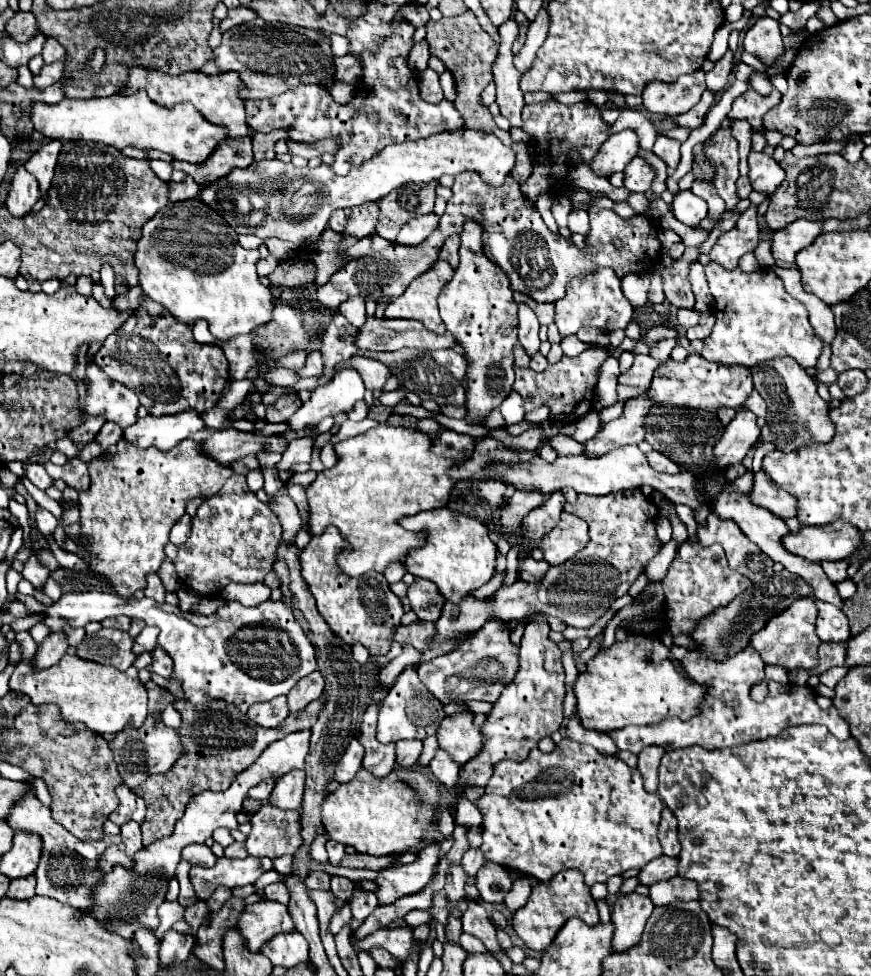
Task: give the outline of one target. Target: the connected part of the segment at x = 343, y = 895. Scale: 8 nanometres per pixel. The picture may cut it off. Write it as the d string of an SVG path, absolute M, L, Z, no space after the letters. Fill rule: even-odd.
M333 876L333 878L331 878L331 890L337 892L338 898L346 901L353 894L354 882L351 882L351 880L346 877Z

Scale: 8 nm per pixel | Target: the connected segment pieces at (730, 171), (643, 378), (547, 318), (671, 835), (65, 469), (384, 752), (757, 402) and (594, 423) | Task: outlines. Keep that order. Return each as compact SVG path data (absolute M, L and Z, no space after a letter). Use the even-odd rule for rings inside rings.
M719 128L707 142L705 142L705 156L711 162L715 170L713 186L717 188L717 194L725 200L727 208L735 208L739 202L735 194L735 180L739 178L739 144L731 136L731 128Z
M637 354L633 366L627 372L619 374L617 382L625 384L625 386L635 386L635 388L647 390L651 380L653 380L653 372L655 372L657 366L659 366L657 360L653 360L649 356L643 356L643 354Z
M531 298L527 304L535 310L535 314L537 314L537 318L539 318L541 324L549 326L549 324L553 322L553 318L555 318L555 304L553 304L553 302L539 304L539 302L533 302L533 298Z
M667 806L663 808L663 814L661 814L659 840L661 840L661 846L663 846L663 854L679 856L681 844L679 844L679 838L677 838L677 818Z
M71 458L63 466L55 466L51 462L45 462L43 466L45 466L47 474L53 480L61 478L67 486L75 488L79 494L89 490L89 482L91 482L91 478L89 478L89 462L83 462L81 458Z
M381 704L367 706L363 720L361 720L361 736L359 742L365 748L363 768L367 768L377 778L383 778L395 768L395 744L381 744L375 738L375 726L377 726L377 710Z
M753 390L753 394L747 398L745 408L749 408L751 412L755 412L755 414L761 416L761 418L767 418L767 406L765 406L765 400L759 396L757 390Z
M593 412L593 414L587 414L585 418L581 418L579 422L577 422L577 430L575 430L575 434L572 437L577 440L577 442L587 442L589 438L593 438L595 434L597 434L597 430L599 430L599 416Z

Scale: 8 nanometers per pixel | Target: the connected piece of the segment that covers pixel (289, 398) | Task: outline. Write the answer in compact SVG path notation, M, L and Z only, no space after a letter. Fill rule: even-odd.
M287 394L281 396L273 406L267 408L267 420L269 422L287 422L289 416L293 416L303 402L299 400L297 394Z

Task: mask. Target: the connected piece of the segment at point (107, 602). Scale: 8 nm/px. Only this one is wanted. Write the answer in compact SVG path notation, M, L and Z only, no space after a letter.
M87 590L87 592L65 592L57 602L49 604L45 612L39 614L39 622L51 628L51 632L63 630L67 624L71 628L85 626L87 622L101 622L105 618L117 618L117 616L129 616L129 618L139 618L149 626L157 626L159 632L159 646L173 658L175 668L171 674L171 680L179 680L185 700L191 704L209 704L213 700L223 700L227 704L233 704L245 714L249 706L255 702L267 702L279 694L289 694L289 690L305 676L317 670L315 662L315 648L303 634L303 628L299 622L293 618L293 612L289 606L283 602L261 602L259 606L243 606L237 600L225 602L223 606L217 608L215 614L203 616L195 612L183 612L177 606L171 604L159 604L151 598L121 598L117 594L107 594L107 592L97 592L97 590Z

